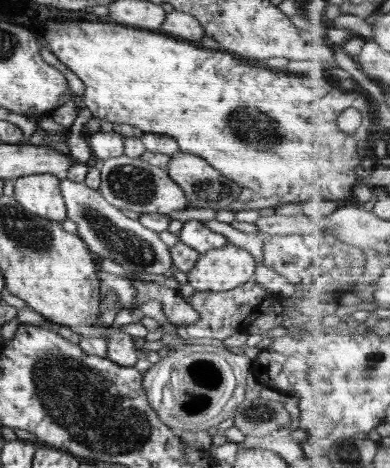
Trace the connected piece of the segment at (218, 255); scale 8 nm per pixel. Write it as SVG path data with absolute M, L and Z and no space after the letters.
M227 244L200 254L195 265L188 273L188 283L196 291L229 291L253 280L256 261L245 248Z

